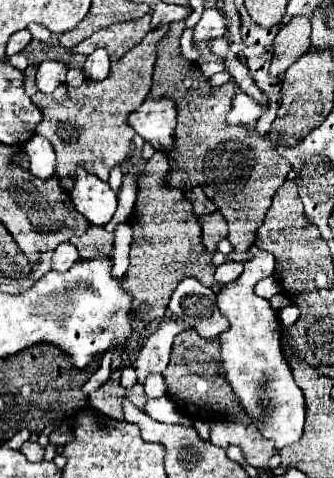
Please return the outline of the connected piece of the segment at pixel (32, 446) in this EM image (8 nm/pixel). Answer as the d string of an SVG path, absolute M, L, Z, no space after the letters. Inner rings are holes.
M26 442L20 450L30 462L42 462L44 460L44 448L38 442Z

